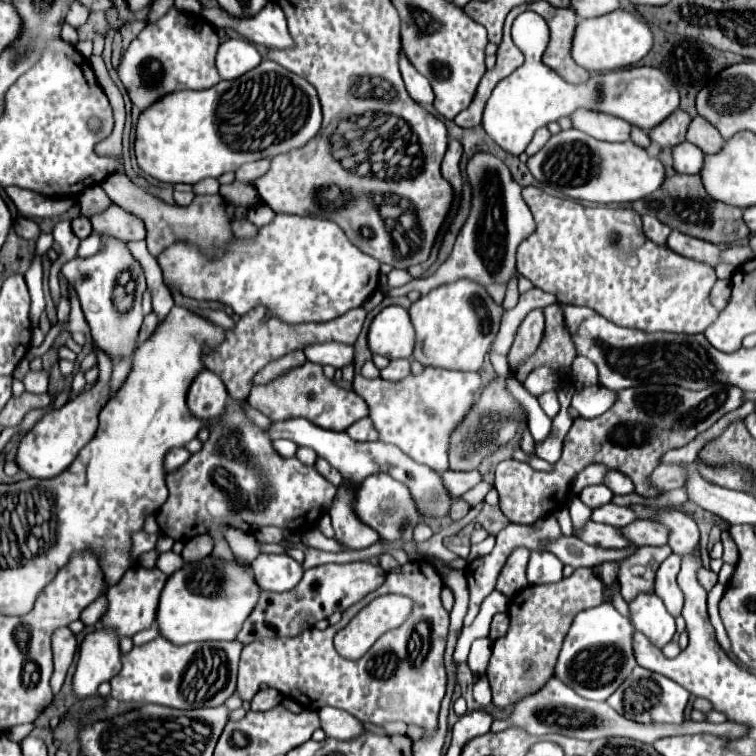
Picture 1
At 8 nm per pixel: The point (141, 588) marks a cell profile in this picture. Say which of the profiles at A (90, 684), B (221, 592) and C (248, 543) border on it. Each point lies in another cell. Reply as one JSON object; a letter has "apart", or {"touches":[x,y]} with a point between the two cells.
{"A":{"touches":[111,628]},"B":{"touches":[159,600]},"C":"apart"}

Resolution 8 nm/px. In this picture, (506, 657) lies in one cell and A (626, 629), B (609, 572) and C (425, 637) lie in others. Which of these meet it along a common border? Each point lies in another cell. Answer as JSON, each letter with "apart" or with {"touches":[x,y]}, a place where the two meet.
{"A":{"touches":[568,631]},"B":{"touches":[600,580]},"C":"apart"}

